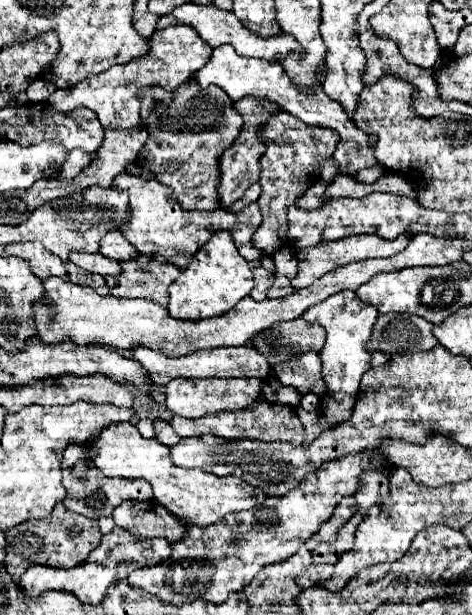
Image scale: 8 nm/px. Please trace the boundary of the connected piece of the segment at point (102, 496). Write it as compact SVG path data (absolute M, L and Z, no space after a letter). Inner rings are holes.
M71 445L71 455L69 457L63 457L63 487L67 489L67 497L63 499L63 505L77 513L77 515L83 515L83 517L89 517L89 519L99 519L103 515L111 515L111 511L121 505L123 501L147 501L147 499L153 499L153 491L151 491L151 485L143 479L115 479L115 477L105 477L95 465L91 465L89 473L85 479L75 479L71 473L69 473L69 467L73 467L79 459L85 459L85 453L83 453L83 445Z

